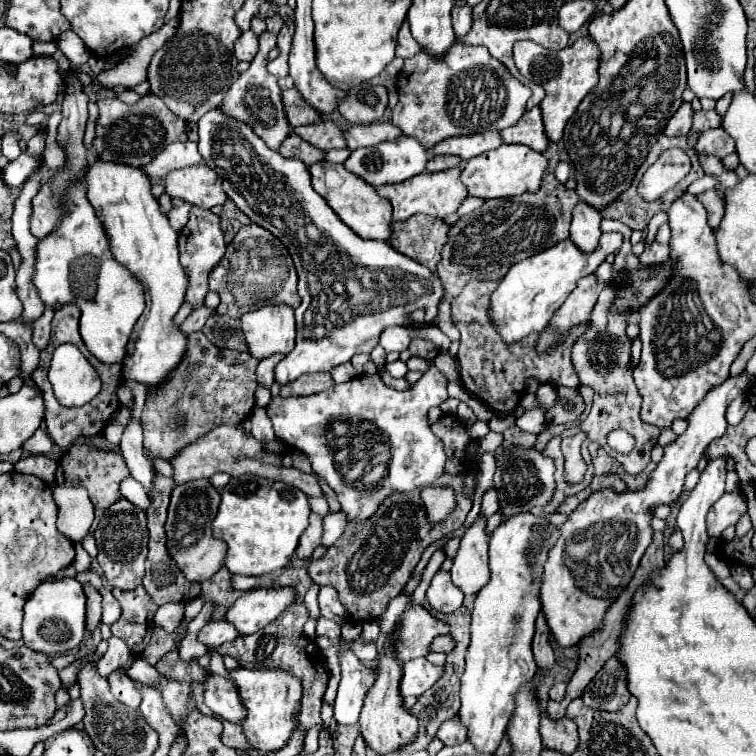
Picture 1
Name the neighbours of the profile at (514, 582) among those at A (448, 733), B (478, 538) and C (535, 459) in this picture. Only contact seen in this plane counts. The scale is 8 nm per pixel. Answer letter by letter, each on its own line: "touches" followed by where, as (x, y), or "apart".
A: touches (463, 725)
B: touches (488, 566)
C: touches (515, 514)

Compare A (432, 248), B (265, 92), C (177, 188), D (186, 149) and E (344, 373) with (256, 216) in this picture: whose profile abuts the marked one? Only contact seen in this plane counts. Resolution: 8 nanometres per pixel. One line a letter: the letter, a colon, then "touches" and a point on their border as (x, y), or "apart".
A: touches (411, 258)
B: touches (249, 127)
C: touches (219, 177)
D: touches (200, 153)
E: touches (338, 365)

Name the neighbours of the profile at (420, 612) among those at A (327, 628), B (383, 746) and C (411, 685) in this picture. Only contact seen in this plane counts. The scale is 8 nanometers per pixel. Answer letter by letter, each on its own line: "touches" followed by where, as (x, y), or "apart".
A: apart
B: touches (394, 648)
C: touches (413, 658)

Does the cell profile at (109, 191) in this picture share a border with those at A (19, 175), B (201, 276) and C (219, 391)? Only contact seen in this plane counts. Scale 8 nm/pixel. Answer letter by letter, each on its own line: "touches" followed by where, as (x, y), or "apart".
A: apart
B: touches (181, 266)
C: touches (174, 367)

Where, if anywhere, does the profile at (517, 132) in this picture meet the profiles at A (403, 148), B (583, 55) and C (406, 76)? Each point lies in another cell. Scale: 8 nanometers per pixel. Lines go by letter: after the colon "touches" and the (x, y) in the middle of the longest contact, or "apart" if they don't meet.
A: apart
B: touches (543, 124)
C: touches (514, 123)

